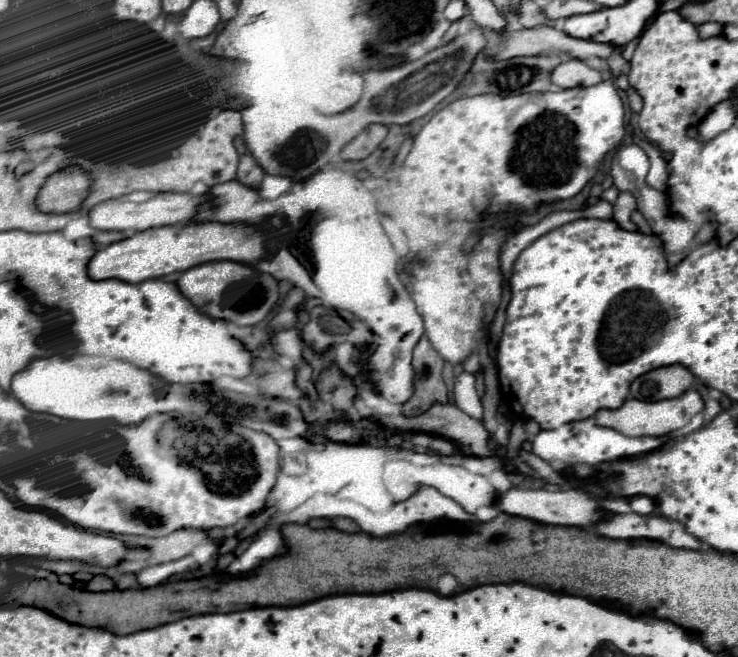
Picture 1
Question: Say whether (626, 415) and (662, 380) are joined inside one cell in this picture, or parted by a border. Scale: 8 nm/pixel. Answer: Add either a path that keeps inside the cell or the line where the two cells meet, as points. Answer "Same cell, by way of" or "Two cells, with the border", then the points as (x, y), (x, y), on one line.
Two cells, with the border (629, 398), (644, 400), (645, 402), (658, 402), (659, 400), (666, 400), (682, 396), (685, 392), (687, 392), (687, 390), (699, 390)

